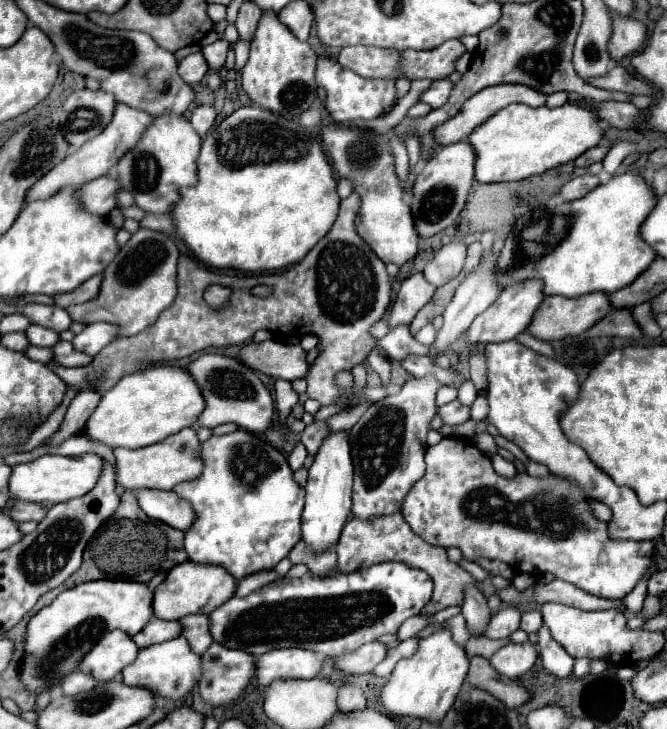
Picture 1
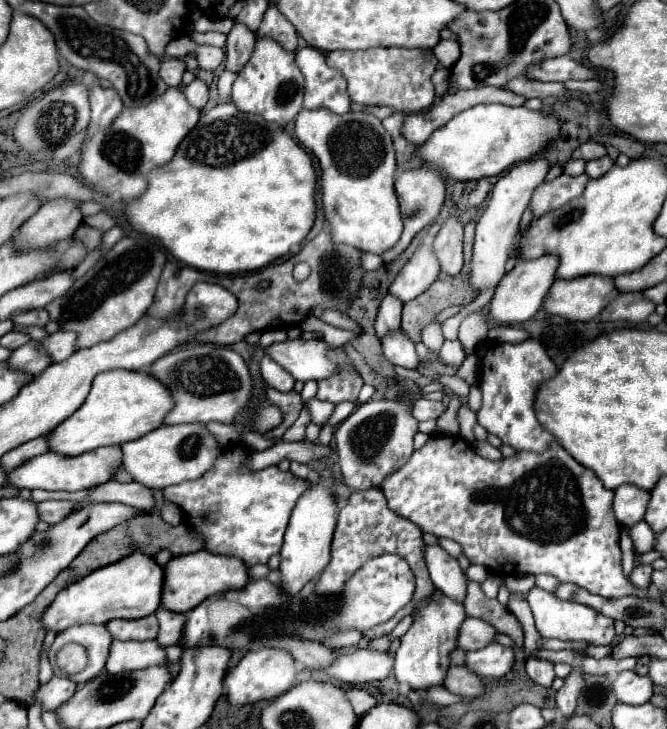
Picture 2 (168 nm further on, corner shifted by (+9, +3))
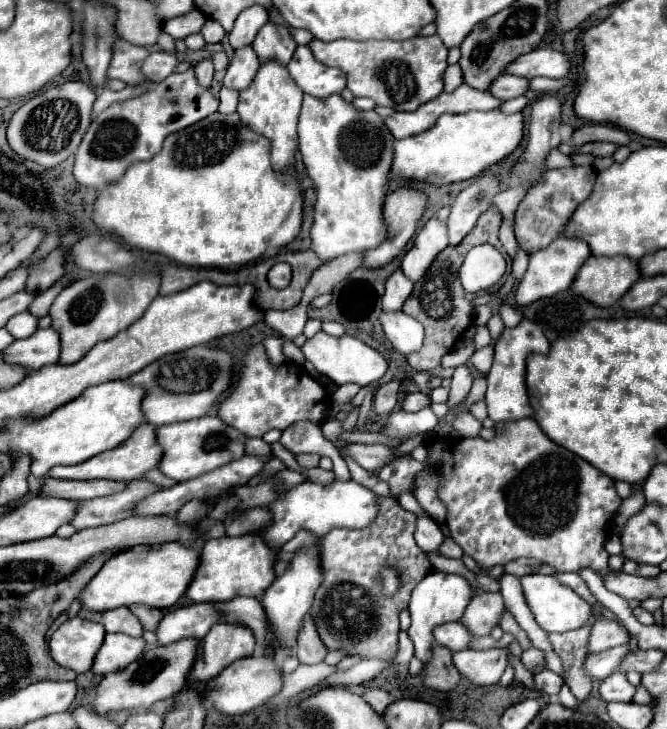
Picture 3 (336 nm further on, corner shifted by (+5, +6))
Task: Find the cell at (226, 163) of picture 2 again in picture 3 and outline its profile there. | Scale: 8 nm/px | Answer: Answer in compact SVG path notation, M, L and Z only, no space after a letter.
M215 112L193 126L169 134L159 154L147 162L133 162L119 182L115 180L99 190L93 202L93 222L101 234L115 234L131 248L163 254L181 266L235 270L257 262L267 248L289 244L299 234L303 218L297 174L291 174L295 186L287 178L275 178L267 150L271 150L267 140L247 130L237 114Z

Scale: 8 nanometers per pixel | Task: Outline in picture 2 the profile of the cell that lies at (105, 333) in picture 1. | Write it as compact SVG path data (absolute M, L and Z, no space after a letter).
M57 331L57 333L49 335L47 339L43 339L41 347L51 355L51 359L55 363L59 363L59 361L65 361L67 357L71 357L77 351L75 343L77 343L77 333Z

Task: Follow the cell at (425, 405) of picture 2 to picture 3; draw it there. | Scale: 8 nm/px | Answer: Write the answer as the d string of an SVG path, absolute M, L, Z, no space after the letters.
M409 392L403 396L403 402L401 402L401 408L405 412L417 412L417 410L427 408L427 406L431 406L431 400L423 392Z

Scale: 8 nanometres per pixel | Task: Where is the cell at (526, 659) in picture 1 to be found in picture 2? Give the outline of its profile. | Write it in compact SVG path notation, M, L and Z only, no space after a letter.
M493 641L479 651L467 653L467 667L483 679L499 679L513 669L515 649Z

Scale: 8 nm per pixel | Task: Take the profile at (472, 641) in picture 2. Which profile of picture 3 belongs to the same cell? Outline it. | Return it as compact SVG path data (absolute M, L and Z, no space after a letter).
M459 622L435 626L433 638L435 638L435 644L445 646L445 648L449 648L451 652L465 650L467 644L471 642L471 634L467 634L467 630L463 630L463 626L459 626Z

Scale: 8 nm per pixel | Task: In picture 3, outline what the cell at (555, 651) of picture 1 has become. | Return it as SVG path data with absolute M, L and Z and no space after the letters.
M543 670L543 674L537 674L535 676L535 684L545 692L545 694L551 694L551 696L557 696L561 686L563 686L563 678L559 678L555 672L551 670Z

